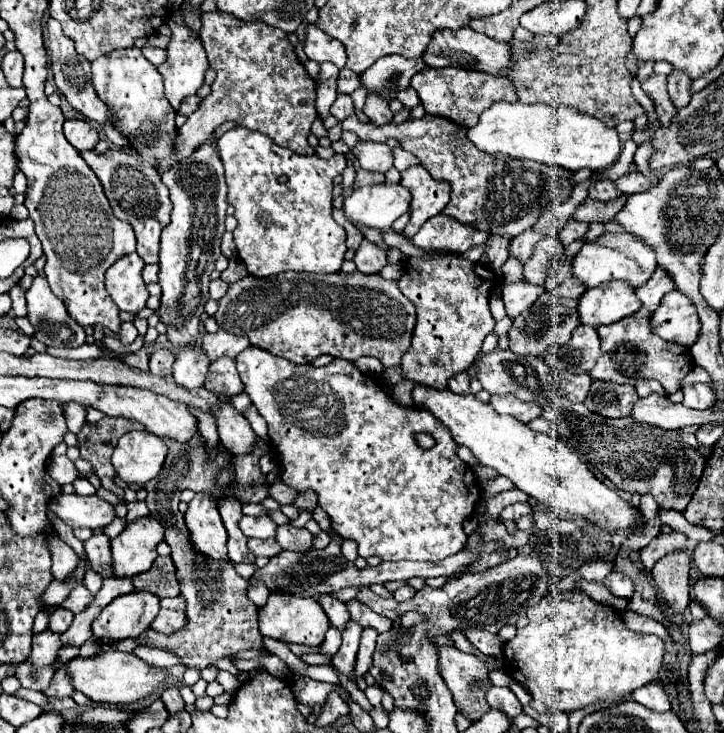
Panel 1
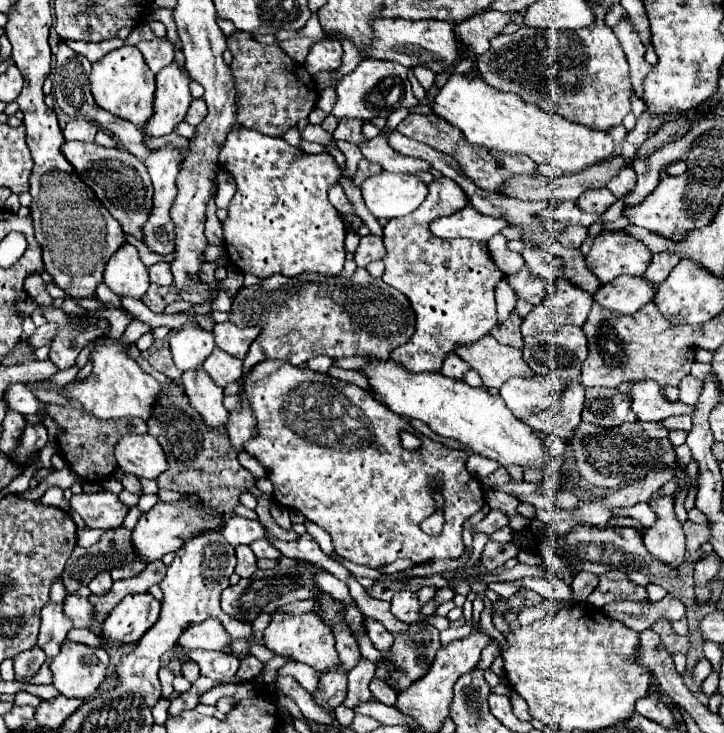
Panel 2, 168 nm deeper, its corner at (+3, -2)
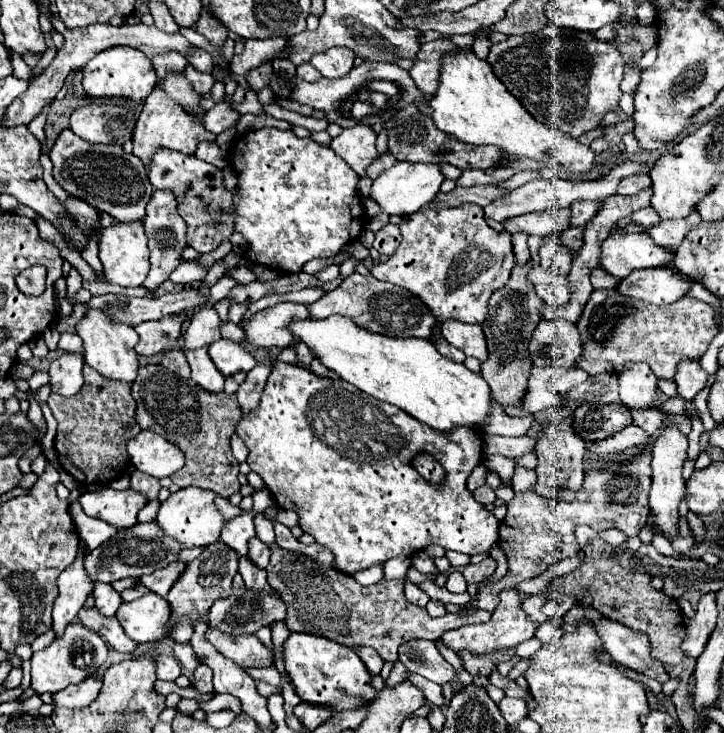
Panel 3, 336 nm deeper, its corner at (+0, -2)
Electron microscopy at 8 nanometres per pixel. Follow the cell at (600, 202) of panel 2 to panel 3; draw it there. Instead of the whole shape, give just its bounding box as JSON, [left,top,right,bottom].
[571,201,601,227]

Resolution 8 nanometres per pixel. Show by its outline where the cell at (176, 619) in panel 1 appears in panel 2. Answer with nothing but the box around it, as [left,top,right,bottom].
[178,619,230,651]

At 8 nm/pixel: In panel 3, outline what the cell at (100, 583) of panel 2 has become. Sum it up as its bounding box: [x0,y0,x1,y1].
[93,583,123,615]

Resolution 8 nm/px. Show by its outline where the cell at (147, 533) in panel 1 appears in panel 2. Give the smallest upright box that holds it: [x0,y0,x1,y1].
[132,497,220,563]

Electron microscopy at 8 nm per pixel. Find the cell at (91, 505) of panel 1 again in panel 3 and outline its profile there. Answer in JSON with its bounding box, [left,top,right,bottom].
[79,487,147,529]

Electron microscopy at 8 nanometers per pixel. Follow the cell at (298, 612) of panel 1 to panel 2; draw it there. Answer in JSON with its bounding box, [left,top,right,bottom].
[264,611,340,673]

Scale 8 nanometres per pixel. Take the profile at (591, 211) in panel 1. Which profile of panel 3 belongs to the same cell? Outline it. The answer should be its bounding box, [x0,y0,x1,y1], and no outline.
[503,209,569,235]

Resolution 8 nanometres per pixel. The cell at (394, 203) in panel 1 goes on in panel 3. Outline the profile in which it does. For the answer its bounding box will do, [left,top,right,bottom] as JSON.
[371,161,445,217]

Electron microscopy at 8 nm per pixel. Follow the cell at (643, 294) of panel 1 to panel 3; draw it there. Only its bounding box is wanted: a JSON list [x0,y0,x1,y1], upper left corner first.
[649,209,701,249]

